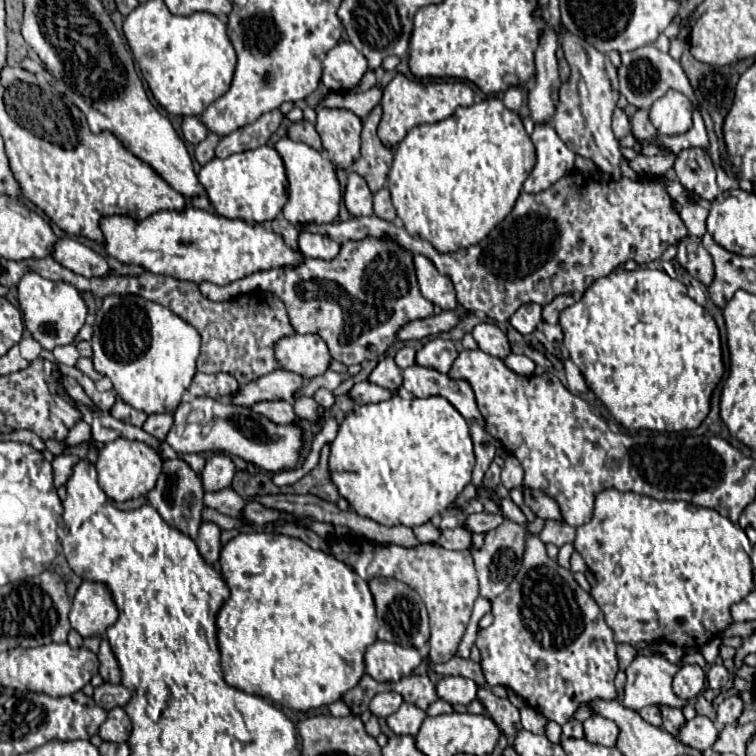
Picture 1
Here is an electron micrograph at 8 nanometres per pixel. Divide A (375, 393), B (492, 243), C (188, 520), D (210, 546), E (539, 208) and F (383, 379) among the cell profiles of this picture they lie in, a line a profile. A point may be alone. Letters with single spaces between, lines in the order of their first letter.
A
B E
C
D
F

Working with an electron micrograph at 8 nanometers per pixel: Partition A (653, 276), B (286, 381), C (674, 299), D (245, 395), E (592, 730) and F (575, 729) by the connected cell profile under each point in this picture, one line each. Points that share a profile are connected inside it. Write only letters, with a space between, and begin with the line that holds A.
A C
B D
E
F

